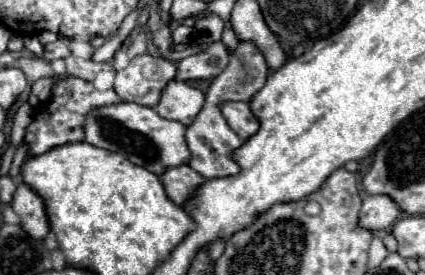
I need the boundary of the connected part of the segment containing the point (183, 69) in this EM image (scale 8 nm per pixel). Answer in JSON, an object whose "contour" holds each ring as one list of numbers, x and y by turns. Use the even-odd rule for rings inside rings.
{"contour":[[219,40,209,44,205,50,187,56,177,62,177,80,195,80,195,78,215,78,225,70,229,62,229,50]]}

